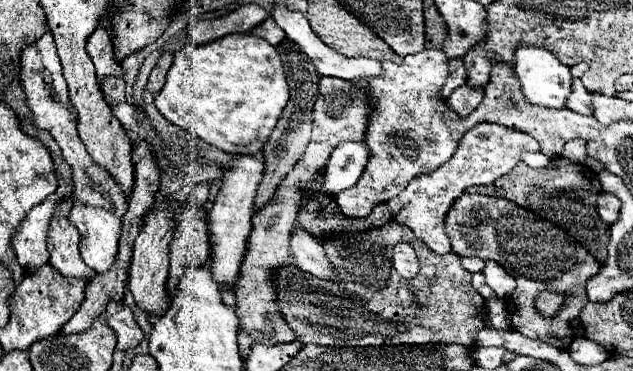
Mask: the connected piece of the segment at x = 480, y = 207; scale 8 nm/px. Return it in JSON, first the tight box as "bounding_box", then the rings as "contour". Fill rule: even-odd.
{"bounding_box":[446,194,600,350],"contour":[[[462,194],[456,204],[448,210],[446,232],[452,242],[452,252],[458,256],[478,256],[482,260],[498,262],[510,276],[514,276],[520,286],[512,294],[510,324],[516,332],[544,340],[552,346],[568,350],[574,332],[572,322],[580,318],[580,308],[588,304],[586,282],[600,272],[600,264],[592,254],[572,240],[562,228],[534,214],[532,210],[520,208],[504,198]],[[540,292],[552,292],[566,298],[558,316],[540,316],[536,312],[536,296]]]}

